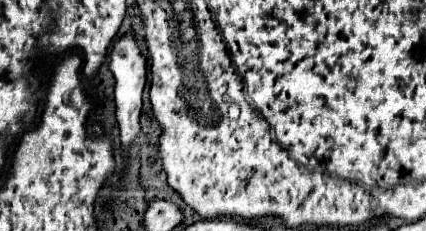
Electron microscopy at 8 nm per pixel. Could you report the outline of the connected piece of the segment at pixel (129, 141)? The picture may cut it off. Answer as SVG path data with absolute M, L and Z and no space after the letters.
M132 32L122 36L114 44L110 58L112 58L110 60L110 70L112 70L114 80L116 80L114 94L116 94L116 118L118 118L118 124L120 124L120 142L122 142L122 150L128 150L136 142L136 138L140 134L142 90L144 90L144 84L146 84L146 58L140 52L140 48L136 46Z

